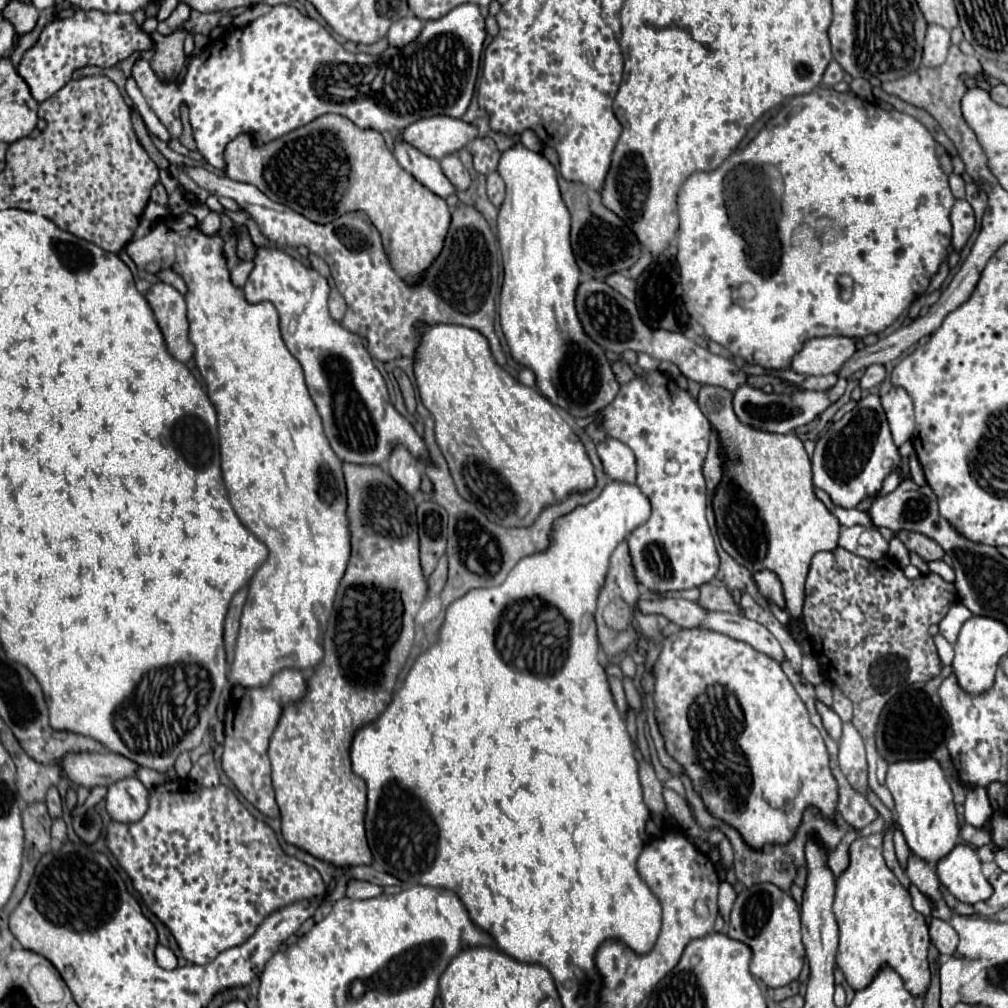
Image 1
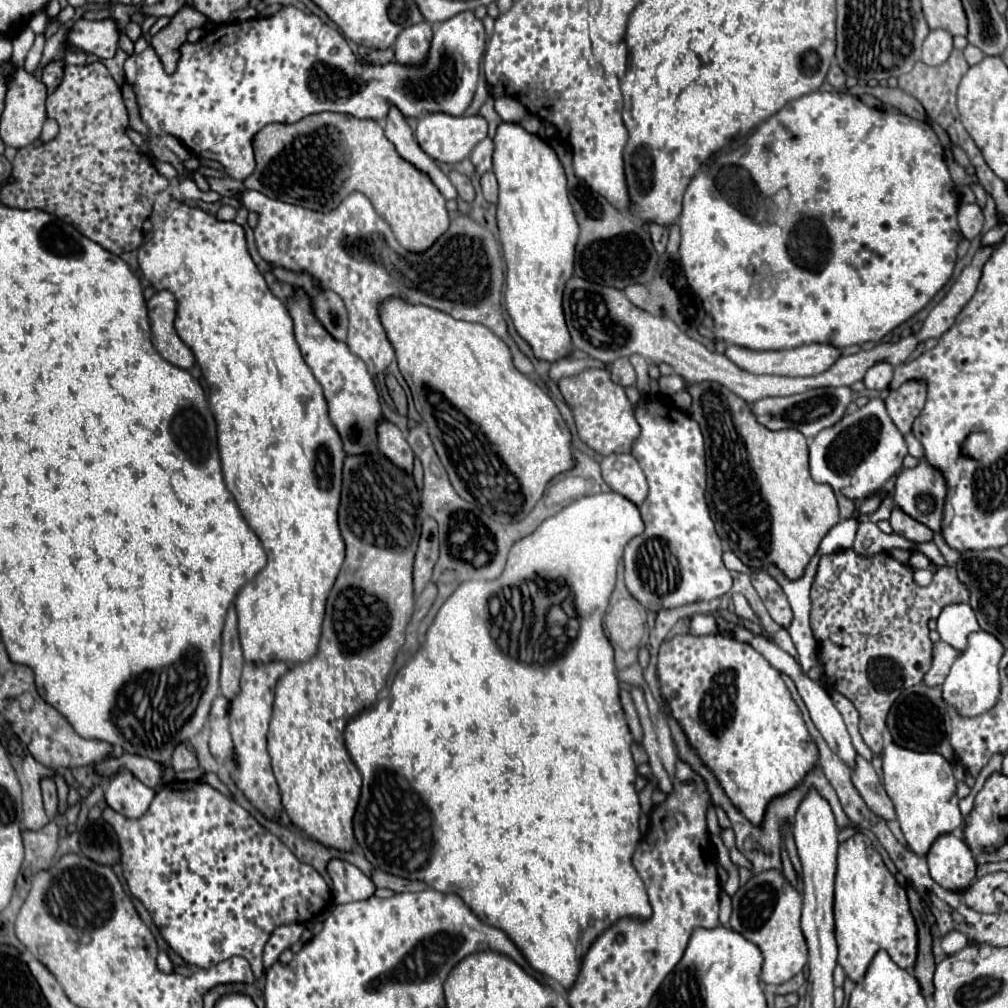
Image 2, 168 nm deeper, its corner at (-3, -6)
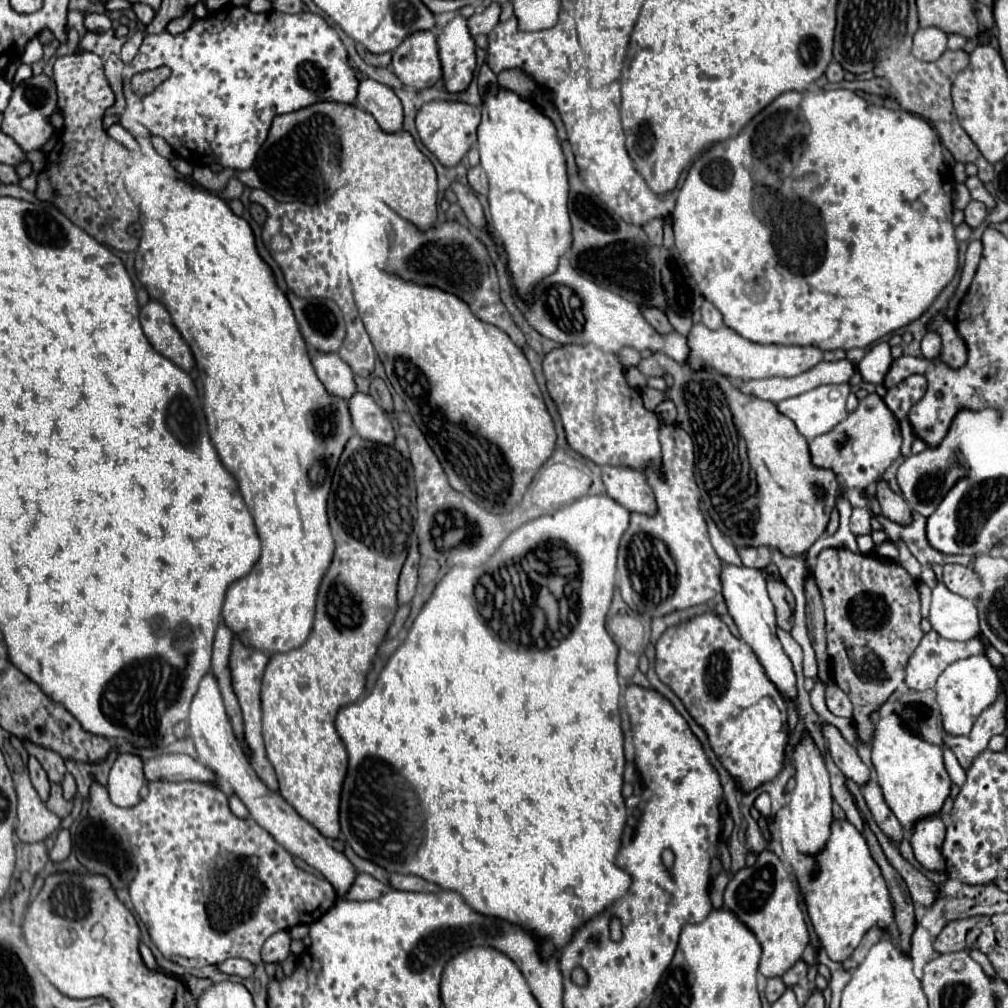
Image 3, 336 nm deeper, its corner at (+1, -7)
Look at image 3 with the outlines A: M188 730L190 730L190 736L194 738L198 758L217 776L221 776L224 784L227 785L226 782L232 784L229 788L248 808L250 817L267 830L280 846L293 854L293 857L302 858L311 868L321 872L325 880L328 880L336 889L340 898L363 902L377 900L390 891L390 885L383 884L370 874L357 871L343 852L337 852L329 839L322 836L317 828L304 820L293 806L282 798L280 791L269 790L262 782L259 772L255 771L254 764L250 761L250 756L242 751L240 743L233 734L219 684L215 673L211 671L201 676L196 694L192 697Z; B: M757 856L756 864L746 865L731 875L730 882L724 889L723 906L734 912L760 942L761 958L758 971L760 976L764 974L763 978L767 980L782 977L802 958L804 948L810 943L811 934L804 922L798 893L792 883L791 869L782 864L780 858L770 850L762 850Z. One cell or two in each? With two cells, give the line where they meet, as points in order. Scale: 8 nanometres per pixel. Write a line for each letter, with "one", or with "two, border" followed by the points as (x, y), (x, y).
A: two, border (356, 870), (351, 883), (344, 896)
B: one

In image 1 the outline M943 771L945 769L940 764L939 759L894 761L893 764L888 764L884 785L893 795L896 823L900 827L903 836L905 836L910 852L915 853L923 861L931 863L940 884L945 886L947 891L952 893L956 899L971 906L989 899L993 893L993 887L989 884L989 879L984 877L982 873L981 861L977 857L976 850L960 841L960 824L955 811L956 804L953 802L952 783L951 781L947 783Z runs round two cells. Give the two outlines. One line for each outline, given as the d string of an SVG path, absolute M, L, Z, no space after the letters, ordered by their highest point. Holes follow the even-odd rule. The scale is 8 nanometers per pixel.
M939 759L894 761L888 764L884 781L885 787L893 795L896 823L905 836L910 852L933 866L960 841L960 824L953 802L952 783L947 783L943 771L945 769Z
M959 841L952 851L934 865L940 884L956 899L970 906L985 902L993 893L993 887L989 879L984 877L977 856L976 850Z

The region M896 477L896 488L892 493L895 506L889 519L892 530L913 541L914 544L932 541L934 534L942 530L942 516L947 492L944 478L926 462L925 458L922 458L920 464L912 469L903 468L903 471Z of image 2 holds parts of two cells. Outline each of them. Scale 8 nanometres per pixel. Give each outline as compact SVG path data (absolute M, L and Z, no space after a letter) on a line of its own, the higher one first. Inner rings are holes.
M922 458L918 466L912 469L905 469L896 476L896 488L893 491L893 502L905 515L922 523L925 527L930 528L932 532L938 533L942 530L942 516L945 508L945 498L947 487L942 478L932 466Z
M897 506L892 509L889 523L894 533L903 535L914 544L928 543L934 538L934 532L930 528L909 518L909 515L905 515Z

